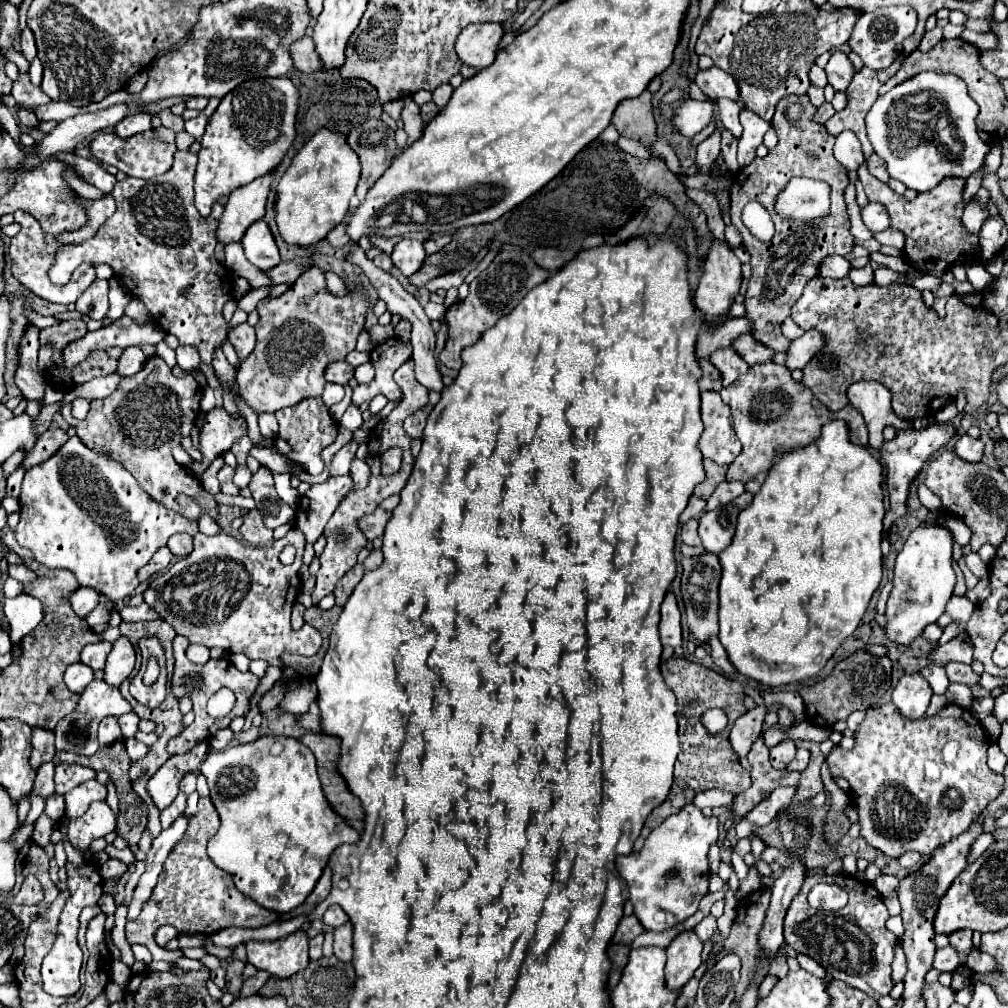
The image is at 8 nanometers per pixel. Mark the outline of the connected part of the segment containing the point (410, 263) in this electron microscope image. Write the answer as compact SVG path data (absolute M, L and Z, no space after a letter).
M402 238L392 252L392 262L404 276L412 276L416 270L420 270L424 258L426 252L422 248L422 242L410 238Z

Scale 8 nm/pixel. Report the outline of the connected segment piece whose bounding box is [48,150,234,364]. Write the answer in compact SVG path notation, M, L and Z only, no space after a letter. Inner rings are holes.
M180 150L174 156L174 164L162 176L142 180L142 178L126 178L114 184L112 196L116 200L116 212L96 230L96 236L84 240L80 244L64 244L56 250L56 262L50 266L48 276L56 286L68 284L74 268L80 262L88 264L108 264L114 274L124 282L128 292L144 302L154 322L162 326L164 332L174 334L180 344L194 346L200 352L200 360L204 364L212 362L212 354L216 346L226 342L226 320L222 318L222 308L228 300L234 298L232 292L232 276L230 272L214 258L216 246L216 228L218 220L224 212L220 204L214 204L212 214L208 218L200 216L194 206L194 170L196 170L196 154L190 150Z

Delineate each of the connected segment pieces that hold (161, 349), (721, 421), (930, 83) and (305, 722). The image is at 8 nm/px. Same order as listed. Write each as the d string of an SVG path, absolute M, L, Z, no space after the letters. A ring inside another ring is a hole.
M162 341L159 342L156 346L155 355L160 356L166 364L173 369L173 367L176 365L176 356L175 356L175 350L171 349L167 344Z
M702 392L700 398L704 432L696 446L698 450L702 450L704 458L728 466L740 454L740 440L736 438L736 432L732 428L730 408L722 402L718 392Z
M920 72L902 84L894 86L890 92L880 96L870 112L866 114L866 132L874 152L884 162L890 178L900 180L906 188L916 192L932 190L940 180L950 176L968 178L972 172L982 168L990 146L980 140L976 132L976 116L978 106L968 96L964 82L952 74L936 74L936 72Z
M316 702L310 706L310 712L302 714L296 718L296 722L304 728L304 730L310 730L310 732L320 732L320 724L318 724L318 706Z

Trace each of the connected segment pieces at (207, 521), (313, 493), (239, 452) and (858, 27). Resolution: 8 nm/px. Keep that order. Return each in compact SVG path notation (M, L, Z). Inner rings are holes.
M209 516L202 517L198 522L198 526L200 532L209 536L216 535L220 532L220 527Z
M350 476L328 478L322 484L312 484L310 490L300 498L296 508L296 526L304 532L306 542L314 544L322 532L336 506L342 502L344 494L352 492Z
M244 436L238 439L232 445L231 451L235 455L238 464L240 464L241 466L246 466L246 457L252 447L254 447L254 444L248 436Z
M886 6L868 14L860 14L848 38L848 46L862 58L864 66L872 70L888 68L902 54L902 42L914 34L916 22L916 12L910 6Z

